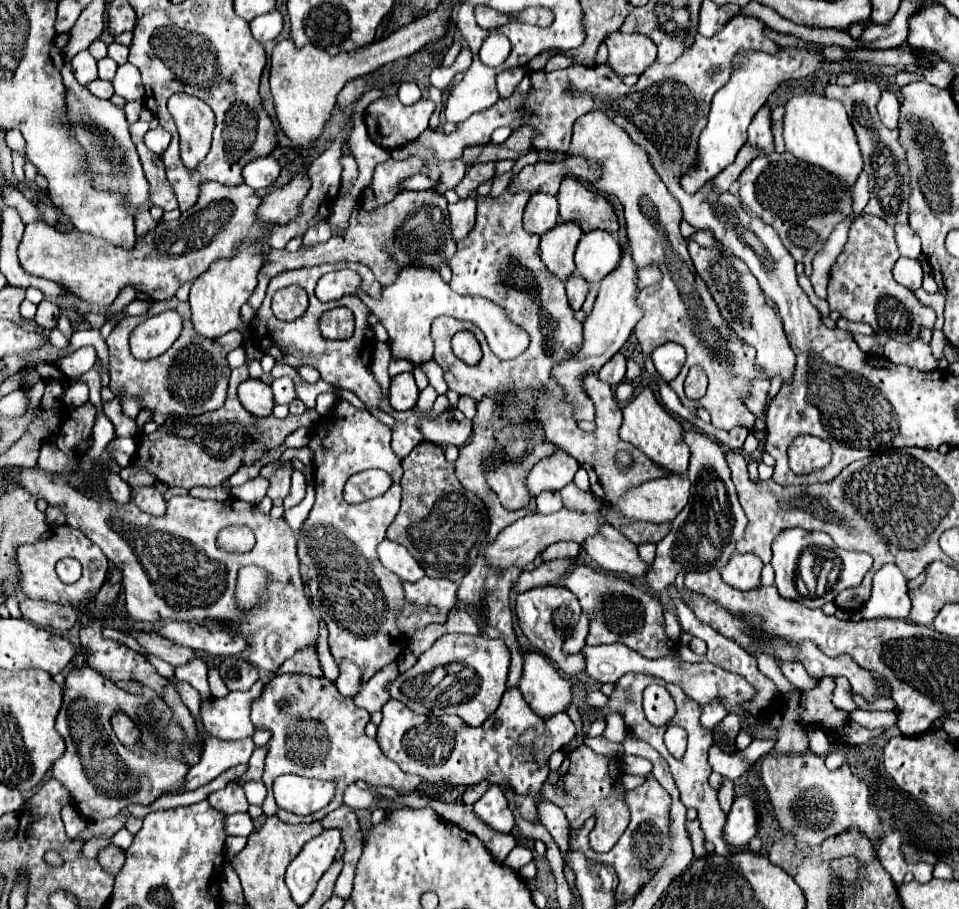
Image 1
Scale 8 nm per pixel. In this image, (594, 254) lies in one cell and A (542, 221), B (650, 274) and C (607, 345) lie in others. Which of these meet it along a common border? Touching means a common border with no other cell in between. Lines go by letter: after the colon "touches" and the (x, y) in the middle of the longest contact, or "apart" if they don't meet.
A: apart
B: apart
C: touches (615, 267)

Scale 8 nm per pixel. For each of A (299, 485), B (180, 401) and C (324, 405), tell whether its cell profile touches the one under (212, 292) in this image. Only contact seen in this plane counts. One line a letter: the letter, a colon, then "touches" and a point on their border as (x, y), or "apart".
A: apart
B: touches (204, 336)
C: apart

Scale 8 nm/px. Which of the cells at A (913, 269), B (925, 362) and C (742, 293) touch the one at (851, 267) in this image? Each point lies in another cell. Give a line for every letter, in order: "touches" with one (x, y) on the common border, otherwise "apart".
A: touches (893, 275)
B: touches (891, 340)
C: apart

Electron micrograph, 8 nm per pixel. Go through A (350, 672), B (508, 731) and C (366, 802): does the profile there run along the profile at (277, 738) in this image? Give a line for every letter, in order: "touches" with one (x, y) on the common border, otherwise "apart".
A: touches (341, 693)
B: touches (397, 764)
C: touches (345, 790)

